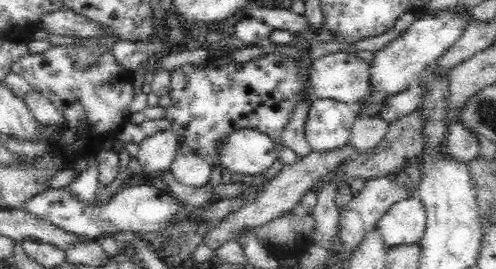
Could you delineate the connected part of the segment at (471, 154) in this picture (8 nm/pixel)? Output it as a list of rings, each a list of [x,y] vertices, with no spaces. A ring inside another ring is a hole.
[[[451,121],[446,137],[446,151],[449,151],[450,155],[454,155],[455,159],[461,159],[465,162],[473,161],[479,157],[479,138],[459,122]]]

